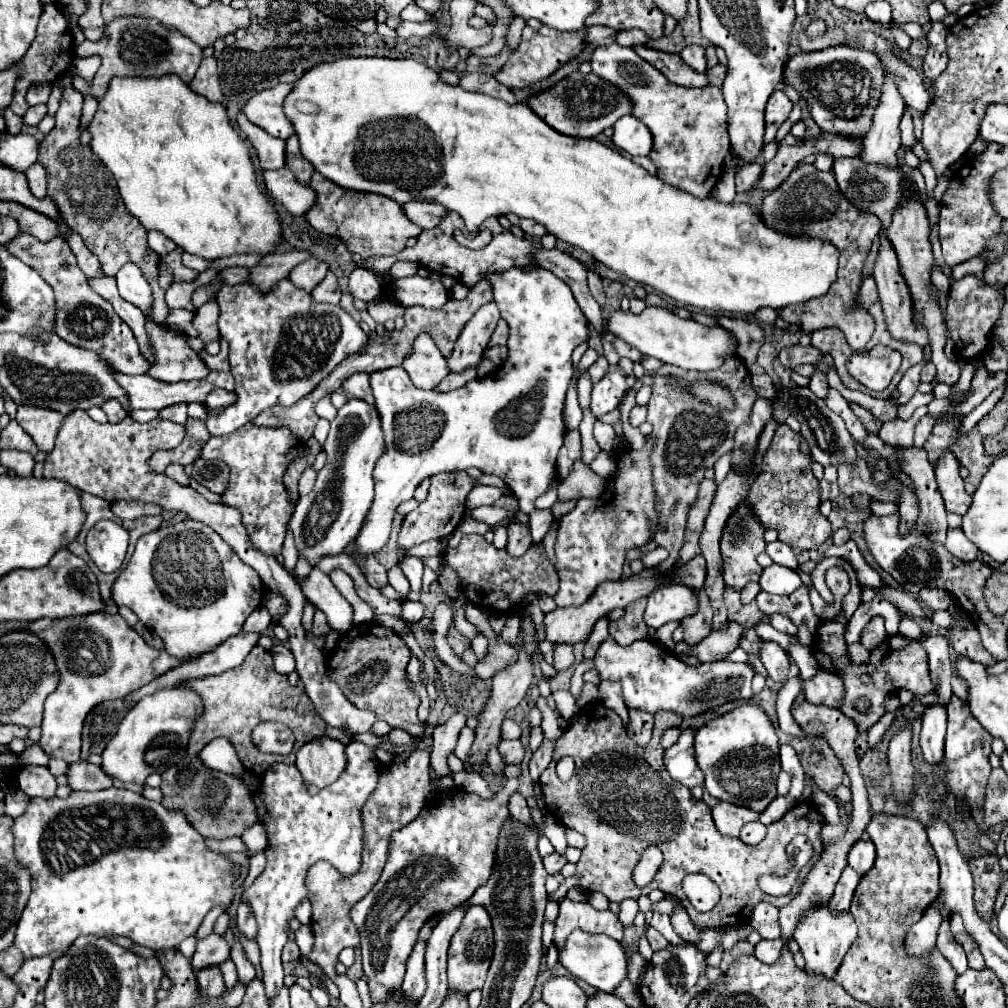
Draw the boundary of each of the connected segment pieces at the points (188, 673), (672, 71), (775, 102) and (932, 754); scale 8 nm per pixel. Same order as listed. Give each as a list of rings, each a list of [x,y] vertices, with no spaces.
[[[244,633],[230,637],[230,640],[222,642],[214,652],[204,654],[202,660],[196,660],[194,664],[184,664],[182,668],[174,668],[174,672],[160,676],[156,682],[152,680],[150,684],[142,686],[140,690],[136,690],[125,697],[125,704],[133,706],[148,694],[154,694],[154,690],[170,686],[178,680],[192,680],[192,678],[200,678],[206,674],[222,674],[230,668],[236,668],[244,662],[244,658],[248,656],[252,647],[254,647],[260,638],[258,633]]]
[[[636,46],[634,48],[646,62],[650,62],[656,70],[660,70],[672,84],[686,86],[686,88],[704,88],[708,86],[708,76],[694,72],[688,64],[682,62],[678,54],[666,54],[656,52],[648,46]]]
[[[776,88],[766,104],[766,144],[774,140],[776,130],[790,116],[790,112],[792,112],[790,98],[780,88]]]
[[[946,704],[930,706],[922,716],[920,746],[928,766],[938,766],[944,756],[944,736],[946,736]]]

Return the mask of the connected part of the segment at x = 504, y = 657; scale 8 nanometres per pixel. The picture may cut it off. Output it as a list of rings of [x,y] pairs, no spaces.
[[[498,636],[498,640],[490,642],[490,654],[488,654],[482,662],[478,662],[478,664],[474,666],[474,672],[476,672],[478,676],[490,678],[494,672],[498,672],[498,670],[506,668],[508,664],[512,664],[516,658],[518,658],[518,656],[516,656],[516,650]]]

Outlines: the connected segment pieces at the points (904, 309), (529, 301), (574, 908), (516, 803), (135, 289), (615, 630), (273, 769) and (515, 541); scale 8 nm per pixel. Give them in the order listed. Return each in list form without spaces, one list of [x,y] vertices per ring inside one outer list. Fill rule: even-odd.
[[[880,232],[880,234],[882,234],[882,246],[880,246],[876,268],[874,268],[874,280],[878,284],[878,294],[880,294],[880,302],[882,302],[882,310],[884,310],[886,328],[892,334],[892,338],[926,348],[928,336],[926,336],[926,332],[922,332],[922,328],[914,328],[914,314],[912,314],[914,308],[910,308],[910,292],[906,288],[906,282],[902,280],[902,274],[898,272],[898,258],[894,256],[894,248],[890,248],[886,232]]]
[[[510,268],[510,272],[500,272],[488,280],[494,288],[494,300],[502,312],[502,318],[510,326],[508,358],[496,372],[482,380],[474,378],[452,392],[420,390],[412,384],[404,368],[388,368],[386,372],[374,372],[374,376],[370,376],[386,438],[386,450],[374,468],[376,496],[356,538],[352,556],[374,556],[386,546],[396,508],[414,498],[416,486],[426,476],[478,468],[484,474],[502,478],[518,498],[520,506],[530,508],[534,508],[534,500],[538,496],[558,482],[556,456],[564,444],[566,426],[562,414],[564,396],[572,380],[572,352],[578,344],[588,340],[588,320],[582,316],[582,310],[578,308],[568,284],[544,268]]]
[[[564,898],[560,902],[560,916],[554,928],[554,946],[564,948],[572,930],[584,930],[588,934],[606,934],[618,942],[624,940],[624,926],[610,910],[594,910],[588,902],[572,902]]]
[[[518,792],[510,796],[508,808],[510,808],[510,814],[514,816],[514,820],[518,820],[518,822],[522,822],[522,824],[528,824],[528,826],[534,826],[534,828],[536,828],[536,824],[532,822],[532,816],[530,816],[530,808],[528,808],[526,800],[524,800]]]
[[[126,264],[118,274],[116,274],[116,282],[118,282],[118,292],[120,296],[134,304],[136,308],[140,308],[144,314],[150,314],[152,310],[152,290],[148,280],[142,276],[140,268],[134,264]]]
[[[646,598],[636,600],[624,608],[624,616],[618,620],[610,620],[610,636],[620,644],[628,646],[636,640],[648,638],[648,626],[644,622]]]
[[[350,742],[346,746],[346,756],[348,756],[348,766],[342,776],[330,784],[330,788],[314,788],[312,784],[306,784],[302,774],[294,764],[272,764],[264,774],[262,774],[262,786],[256,792],[260,804],[256,806],[256,816],[258,822],[264,826],[266,836],[268,836],[268,848],[266,848],[266,868],[264,872],[254,880],[250,888],[244,890],[240,896],[242,902],[250,904],[252,914],[258,922],[258,946],[262,950],[262,982],[266,990],[268,1002],[280,992],[284,986],[284,972],[282,972],[282,946],[286,944],[288,936],[288,918],[294,916],[296,906],[308,896],[306,892],[306,868],[318,860],[328,860],[332,862],[342,876],[352,876],[360,868],[362,860],[362,818],[360,810],[362,804],[366,802],[366,796],[374,792],[374,784],[378,784],[380,776],[380,764],[374,756],[374,748],[362,744],[362,742]]]
[[[512,522],[508,526],[508,546],[506,546],[506,550],[512,556],[522,556],[530,546],[532,546],[530,530],[526,530],[526,526],[520,524],[520,522]]]

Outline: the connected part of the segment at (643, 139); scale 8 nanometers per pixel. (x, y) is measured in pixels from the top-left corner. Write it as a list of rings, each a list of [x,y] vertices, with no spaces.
[[[622,116],[614,124],[612,142],[630,156],[648,156],[652,152],[652,134],[648,126],[634,116]]]

